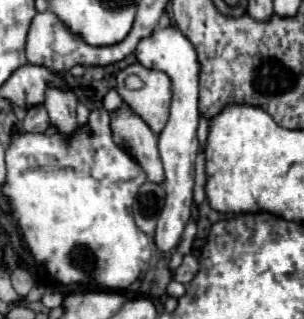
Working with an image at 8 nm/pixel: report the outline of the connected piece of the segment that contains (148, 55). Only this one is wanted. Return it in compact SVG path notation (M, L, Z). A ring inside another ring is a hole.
M179 28L155 30L149 38L143 38L135 50L137 62L151 70L165 72L173 82L173 102L171 116L163 132L159 134L159 154L165 170L165 206L161 210L157 230L155 230L155 246L161 252L169 252L177 246L187 220L191 218L191 200L193 200L193 166L197 156L197 126L199 126L199 110L197 110L197 94L199 94L199 62L193 44L179 32Z

